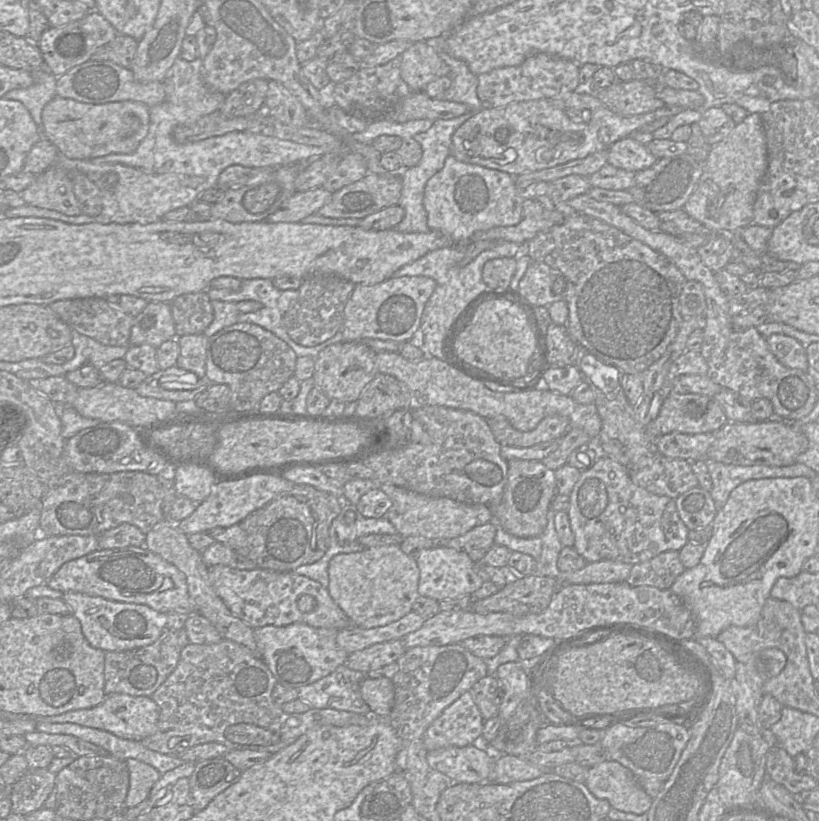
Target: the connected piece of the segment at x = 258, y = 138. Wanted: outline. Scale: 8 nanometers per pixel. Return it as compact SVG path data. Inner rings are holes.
M180 56L174 61L168 75L163 80L165 99L158 105L149 108L150 126L147 136L142 140L137 149L130 154L109 154L93 159L75 159L75 172L83 173L97 184L101 191L102 212L97 216L80 214L68 216L56 210L24 205L16 208L7 208L1 215L7 218L13 217L39 217L60 220L71 224L150 224L157 222L169 211L183 206L190 206L199 200L199 195L206 189L217 185L221 172L232 165L244 167L280 167L307 160L314 155L324 155L334 152L331 147L308 146L289 140L281 140L275 137L251 133L249 131L233 131L220 136L210 137L201 141L188 144L178 144L172 138L173 129L180 124L193 123L199 118L221 109L227 95L210 90L202 77L203 59L200 57L193 61L187 61ZM105 174L118 175L118 183L115 187L105 187Z

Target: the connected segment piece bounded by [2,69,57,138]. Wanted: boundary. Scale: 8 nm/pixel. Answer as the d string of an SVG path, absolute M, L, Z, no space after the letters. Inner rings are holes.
M39 69L31 73L34 83L30 87L10 90L2 98L20 101L28 109L37 124L41 138L44 138L42 112L44 107L57 96L57 77Z

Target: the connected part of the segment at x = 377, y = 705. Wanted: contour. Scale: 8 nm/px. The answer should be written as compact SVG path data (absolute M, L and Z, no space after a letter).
M384 675L380 678L365 678L360 683L362 698L376 718L388 718L394 705L394 684Z

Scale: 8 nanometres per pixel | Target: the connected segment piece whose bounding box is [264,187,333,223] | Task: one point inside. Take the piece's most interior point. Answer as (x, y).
(300, 205)

